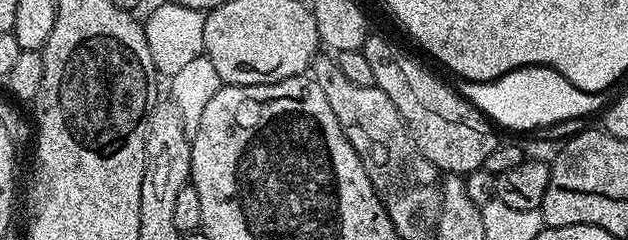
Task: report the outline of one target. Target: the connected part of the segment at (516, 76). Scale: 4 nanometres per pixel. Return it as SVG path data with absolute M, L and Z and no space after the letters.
M519 67L486 83L466 81L461 86L462 98L478 108L491 123L510 131L526 131L522 133L534 133L539 130L537 127L554 127L557 123L566 125L572 118L584 119L599 114L610 103L609 92L577 89L572 81L551 67Z

